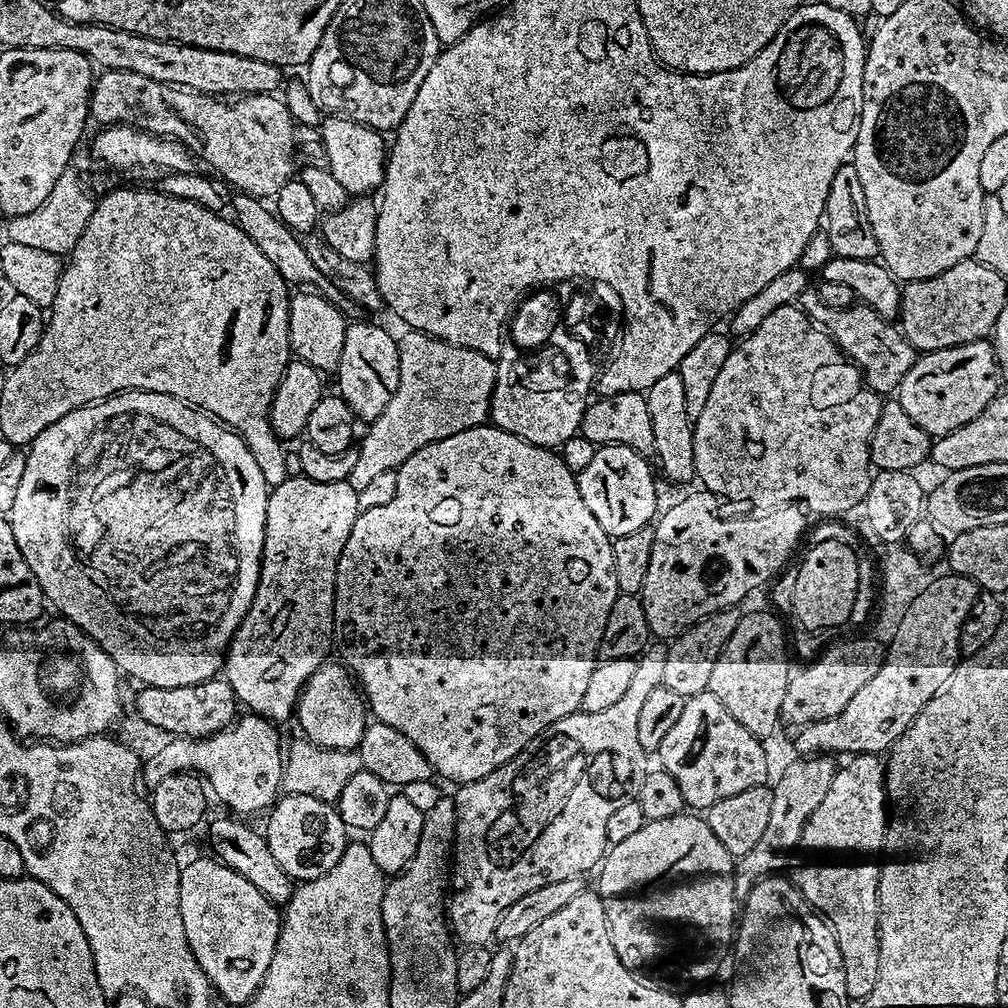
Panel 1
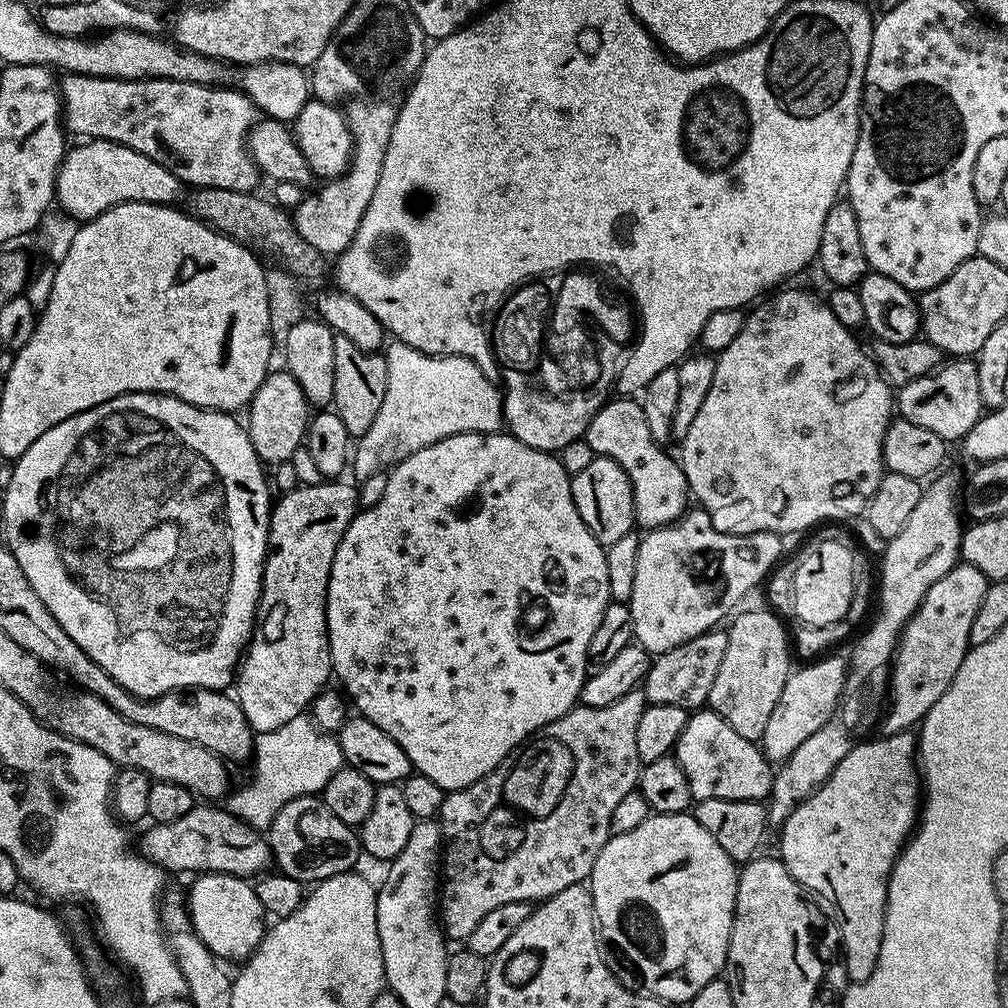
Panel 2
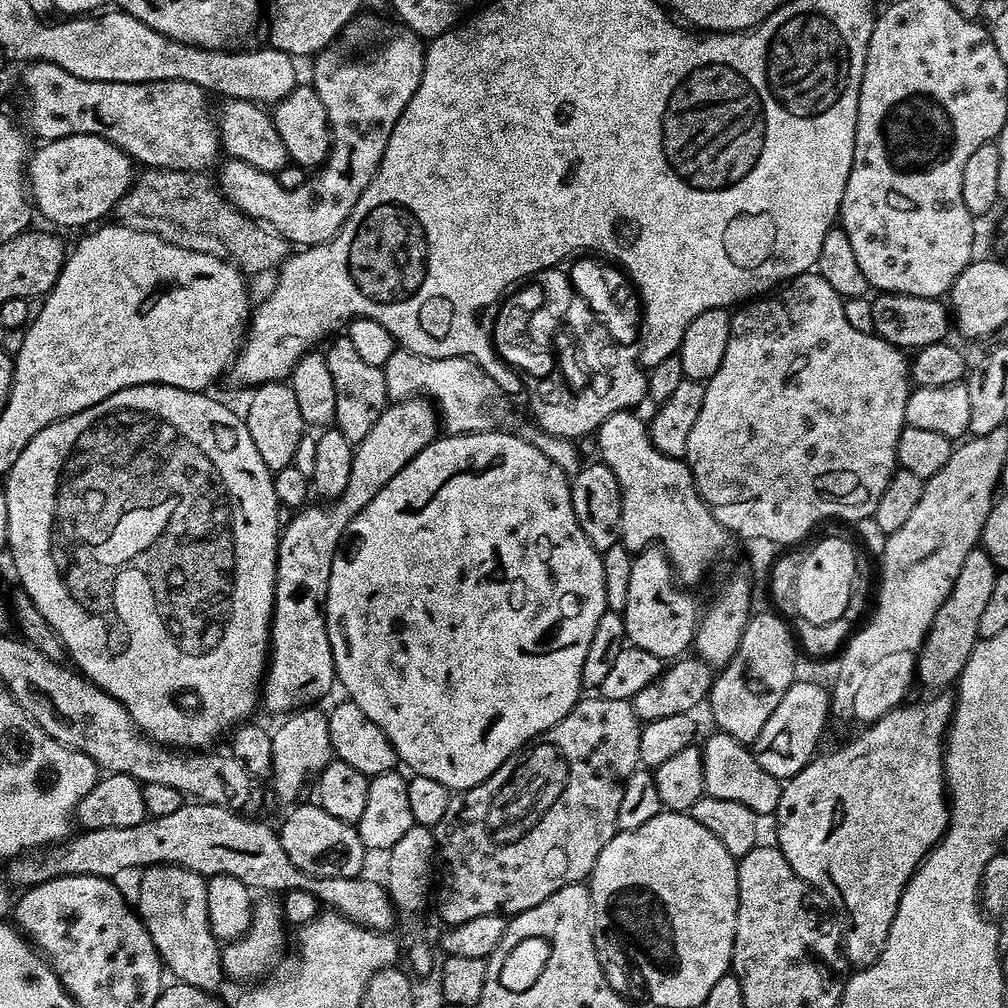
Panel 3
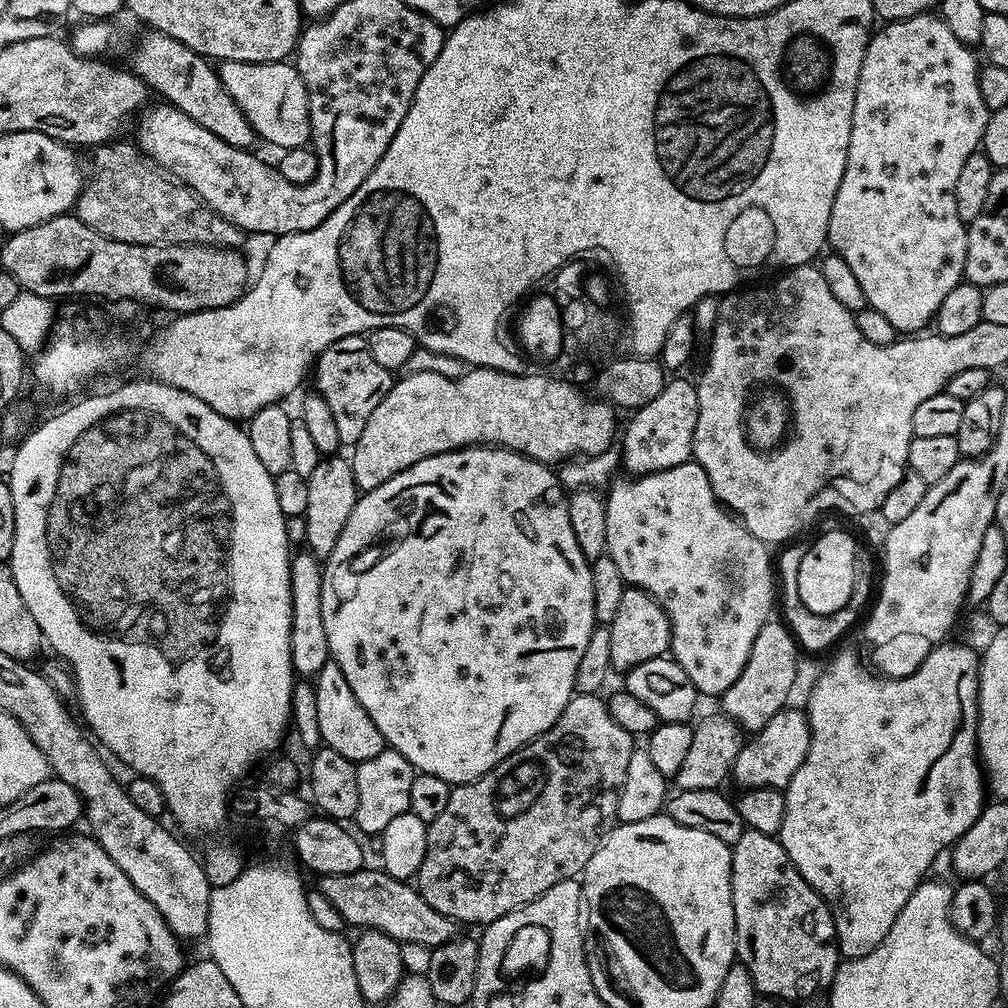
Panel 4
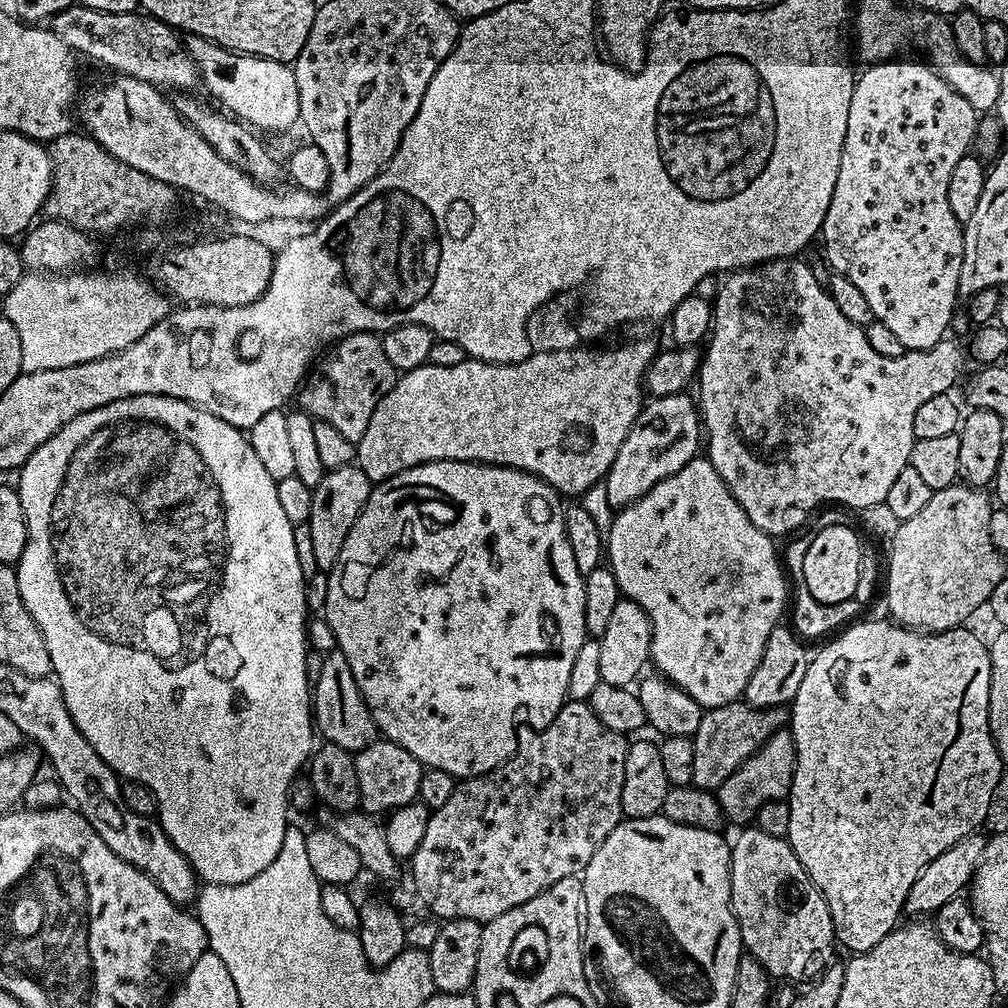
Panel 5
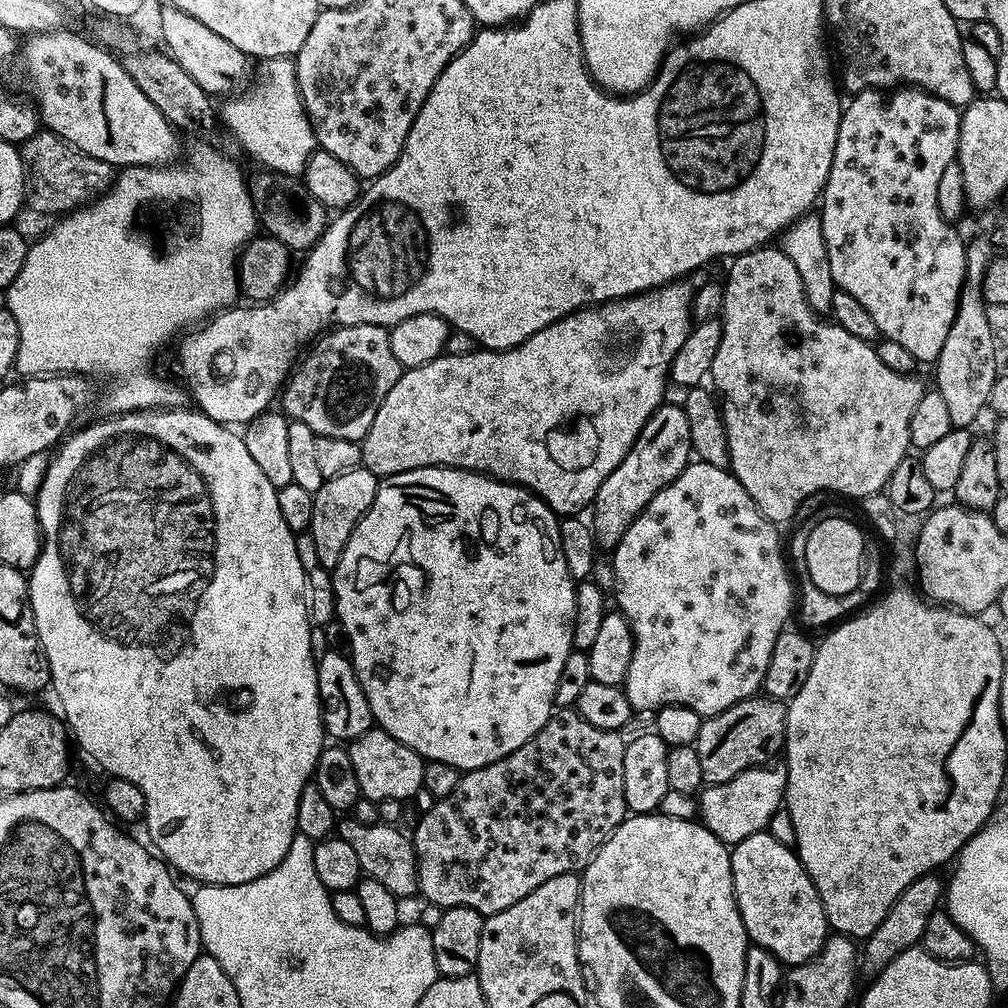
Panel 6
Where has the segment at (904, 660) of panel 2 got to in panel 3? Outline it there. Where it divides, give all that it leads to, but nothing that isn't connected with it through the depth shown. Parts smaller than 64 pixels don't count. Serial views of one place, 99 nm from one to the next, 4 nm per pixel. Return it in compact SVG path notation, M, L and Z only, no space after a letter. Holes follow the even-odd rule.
M977 546L966 554L966 562L962 562L962 570L958 570L958 578L938 614L934 614L934 622L930 626L928 636L918 652L918 680L928 690L942 690L946 684L959 681L960 671L966 666L970 654L976 649L981 639L978 630L978 621L994 590L994 578L997 574L997 566L984 549Z

